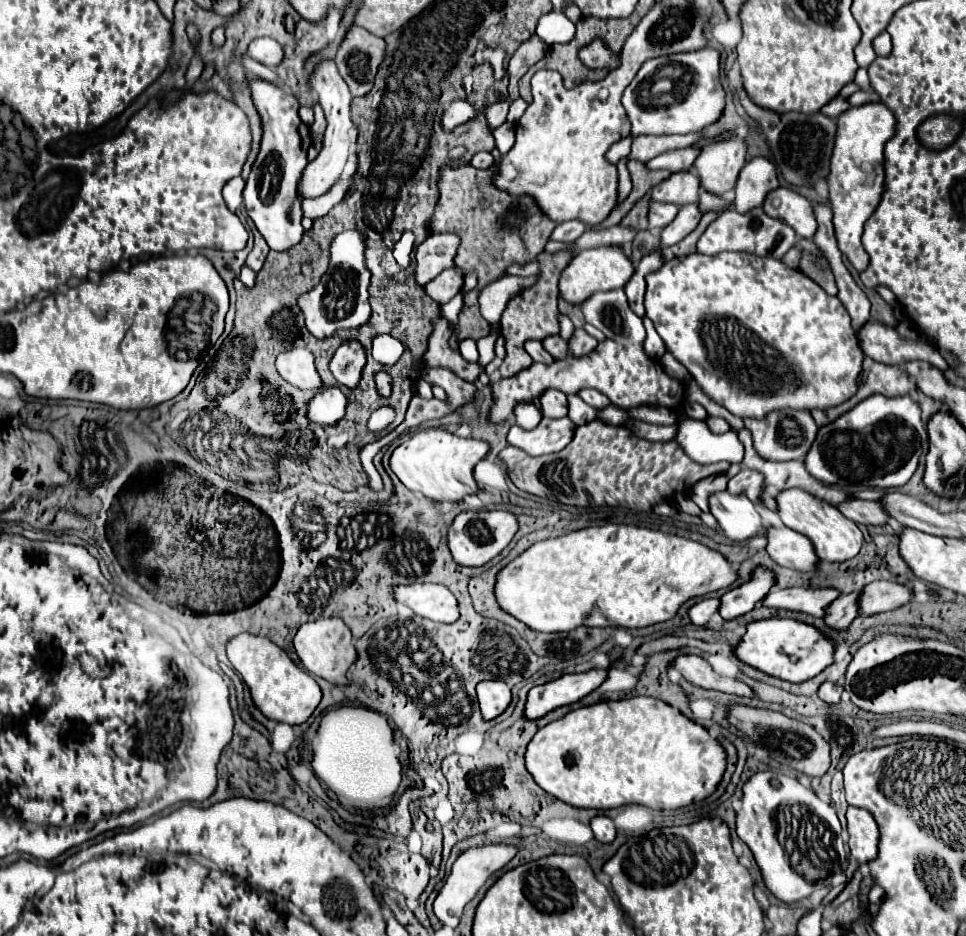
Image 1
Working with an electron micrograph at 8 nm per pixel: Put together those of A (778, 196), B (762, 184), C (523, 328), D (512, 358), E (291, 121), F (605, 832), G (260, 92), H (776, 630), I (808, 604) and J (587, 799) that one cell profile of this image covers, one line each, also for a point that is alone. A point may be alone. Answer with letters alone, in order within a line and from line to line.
A
B
C D
E G
F
H
I
J

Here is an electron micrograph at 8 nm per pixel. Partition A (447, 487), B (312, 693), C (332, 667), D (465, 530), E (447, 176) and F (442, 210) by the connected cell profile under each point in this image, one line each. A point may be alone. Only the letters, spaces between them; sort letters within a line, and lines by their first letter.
A
B
C
D
E F

